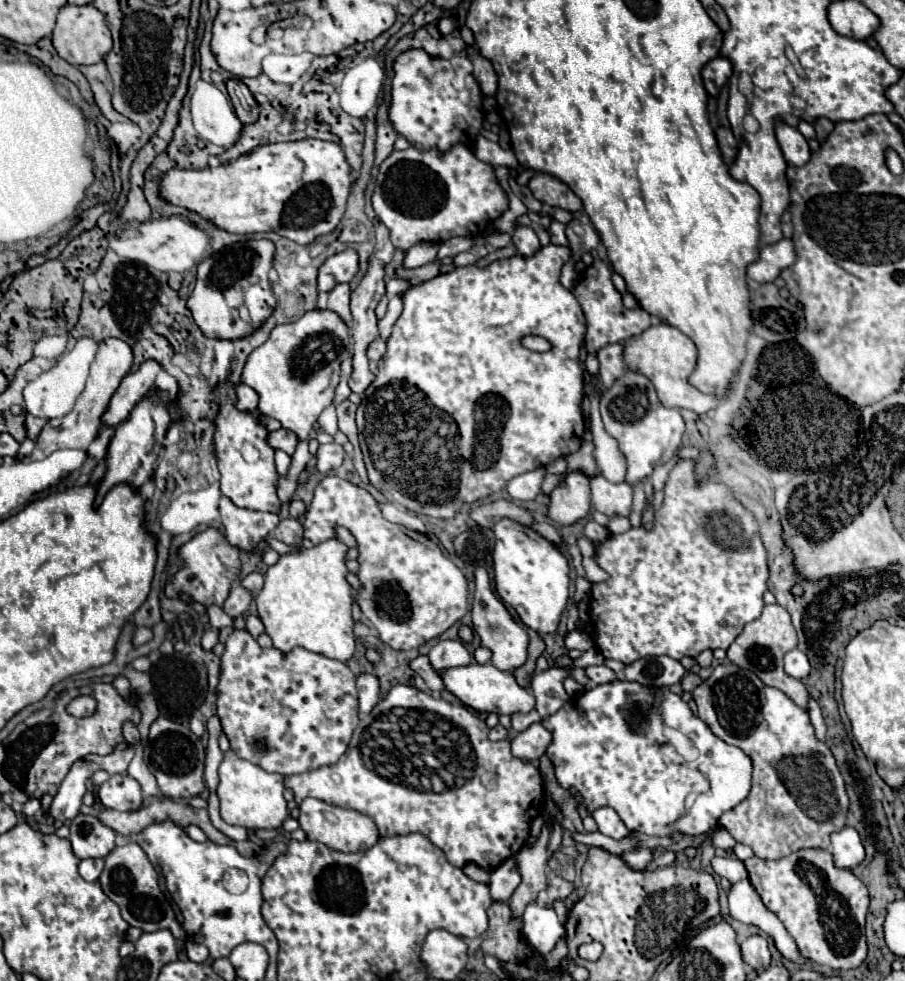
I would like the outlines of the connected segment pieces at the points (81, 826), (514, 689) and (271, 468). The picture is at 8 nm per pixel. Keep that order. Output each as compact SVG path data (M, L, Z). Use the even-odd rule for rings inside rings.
M77 814L69 826L69 840L77 858L105 858L115 848L117 832L97 816Z
M469 664L447 668L441 672L445 688L455 694L465 706L477 712L497 712L497 714L513 714L513 712L531 712L535 708L535 696L521 688L511 672L501 672L493 664Z
M231 380L221 382L219 386L219 412L215 418L215 456L217 456L217 466L221 472L221 494L227 496L235 506L239 508L251 508L251 510L269 510L269 512L279 512L279 498L277 498L277 472L275 472L275 462L273 454L275 450L269 446L267 436L269 430L265 424L261 424L261 412L245 412L235 406L237 396L235 396L235 384ZM243 440L253 440L253 446L259 450L259 458L255 462L245 462L241 456L241 444Z

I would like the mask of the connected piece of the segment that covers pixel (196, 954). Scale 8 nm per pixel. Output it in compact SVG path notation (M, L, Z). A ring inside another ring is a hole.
M187 942L187 956L196 963L203 963L209 960L209 950L203 944L195 944L195 942Z

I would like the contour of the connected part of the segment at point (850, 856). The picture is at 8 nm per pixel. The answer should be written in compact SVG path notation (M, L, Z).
M845 826L839 832L831 834L831 854L835 864L841 868L853 868L865 858L865 848L861 836L853 826Z

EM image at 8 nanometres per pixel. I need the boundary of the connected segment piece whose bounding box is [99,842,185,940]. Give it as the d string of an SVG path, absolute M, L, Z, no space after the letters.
M131 842L127 846L115 848L105 858L105 868L99 876L99 884L105 892L105 896L111 898L121 908L121 916L129 926L141 928L143 932L155 932L155 930L167 928L167 930L171 930L171 934L177 940L185 940L185 932L183 932L181 924L177 922L177 916L175 916L169 900L165 898L163 890L159 888L159 876L157 876L155 868L149 864L149 860L139 844Z

